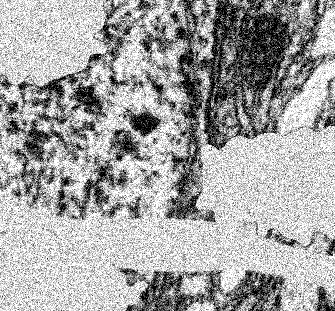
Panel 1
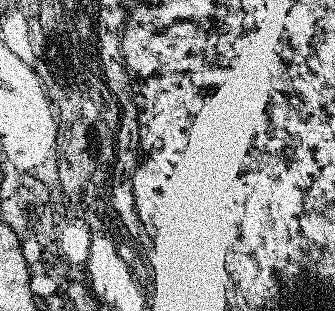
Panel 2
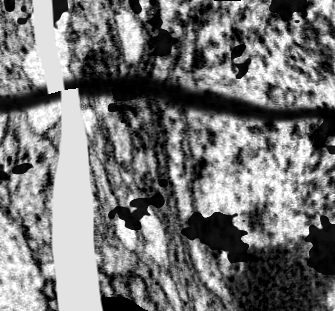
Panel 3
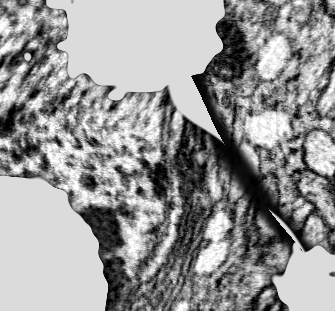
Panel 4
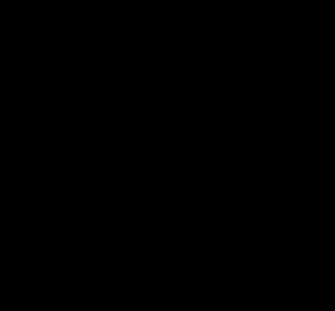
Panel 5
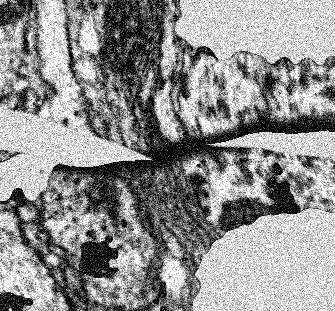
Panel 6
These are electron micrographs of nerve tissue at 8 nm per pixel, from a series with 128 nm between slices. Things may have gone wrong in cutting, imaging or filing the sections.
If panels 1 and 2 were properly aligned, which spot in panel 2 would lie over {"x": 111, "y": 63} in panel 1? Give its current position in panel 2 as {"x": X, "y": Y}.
{"x": 204, "y": 78}

